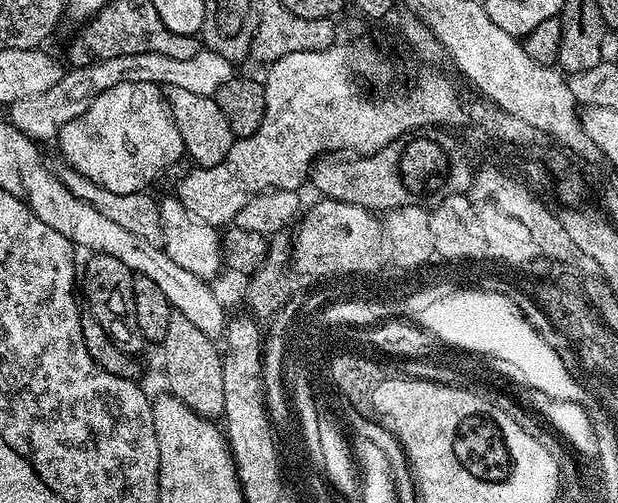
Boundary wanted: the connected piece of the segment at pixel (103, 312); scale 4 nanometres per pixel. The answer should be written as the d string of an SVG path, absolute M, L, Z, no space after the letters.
M92 254L88 259L91 260L81 267L81 295L86 310L107 330L113 342L124 348L128 355L138 356L139 346L144 346L145 340L137 329L137 308L133 306L135 275L128 267L121 265L117 257Z

